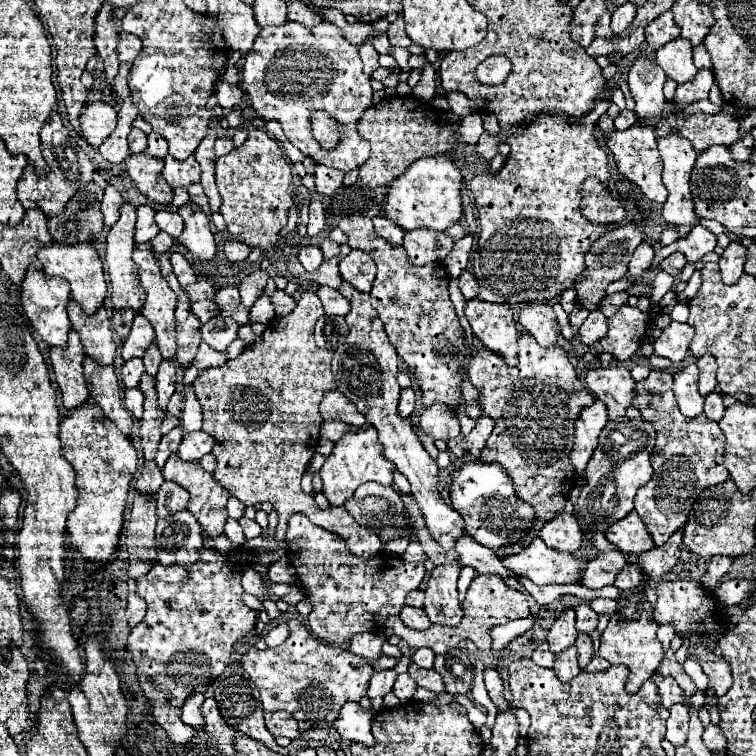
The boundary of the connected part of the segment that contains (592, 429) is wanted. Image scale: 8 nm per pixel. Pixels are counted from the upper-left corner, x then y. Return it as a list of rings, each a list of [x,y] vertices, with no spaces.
[[[596,400],[592,406],[584,408],[584,412],[580,414],[580,418],[576,420],[576,444],[570,452],[570,460],[576,468],[578,474],[584,472],[588,460],[592,458],[596,446],[598,446],[598,436],[602,432],[602,428],[608,422],[608,412],[604,408],[604,404],[600,404],[600,400]]]

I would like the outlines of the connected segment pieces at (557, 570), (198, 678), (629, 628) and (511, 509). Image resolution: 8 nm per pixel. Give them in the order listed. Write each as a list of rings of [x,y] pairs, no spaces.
[[[540,538],[524,552],[502,558],[502,562],[508,570],[530,578],[534,584],[580,584],[582,580],[580,560],[548,548]]]
[[[266,538],[262,552],[250,552],[238,546],[230,554],[220,554],[207,540],[196,564],[154,564],[154,568],[138,580],[138,594],[146,600],[148,612],[144,620],[132,628],[128,644],[136,662],[140,686],[154,708],[154,718],[174,744],[186,746],[198,734],[180,718],[186,698],[196,692],[206,692],[210,682],[230,664],[232,646],[248,636],[258,622],[258,612],[248,608],[242,600],[244,588],[240,580],[244,568],[254,568],[276,596],[281,598],[290,592],[290,584],[274,584],[266,574],[268,566],[276,562],[284,550],[286,544]]]
[[[626,594],[618,598],[618,608],[612,614],[606,630],[600,636],[600,648],[598,656],[606,658],[610,664],[624,664],[630,670],[630,676],[626,680],[626,692],[636,694],[640,686],[652,678],[652,674],[658,670],[660,660],[664,656],[662,644],[656,640],[658,624],[652,620],[652,606],[646,600],[646,596],[640,594]]]
[[[480,460],[464,462],[450,484],[450,504],[462,514],[466,534],[490,550],[520,542],[536,524],[534,506],[516,496],[514,482],[500,464],[484,464]]]

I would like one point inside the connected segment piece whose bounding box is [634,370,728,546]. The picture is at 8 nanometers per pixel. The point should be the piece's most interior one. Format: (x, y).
(689, 454)

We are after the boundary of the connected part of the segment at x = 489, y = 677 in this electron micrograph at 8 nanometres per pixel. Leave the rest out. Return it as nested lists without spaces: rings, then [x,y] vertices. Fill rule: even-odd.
[[[490,668],[484,670],[484,684],[486,684],[486,690],[488,690],[492,702],[498,706],[498,710],[510,708],[510,704],[502,696],[502,678],[498,676],[496,670],[490,670]]]

